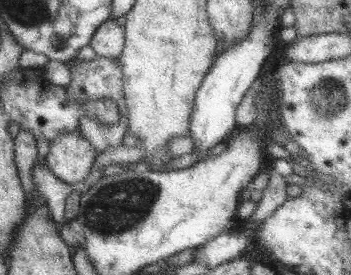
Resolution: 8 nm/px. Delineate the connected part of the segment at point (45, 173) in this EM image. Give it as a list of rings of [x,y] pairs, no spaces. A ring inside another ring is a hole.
[[[36,162],[32,167],[32,180],[36,191],[44,197],[53,220],[67,224],[65,218],[67,198],[74,192],[74,186],[61,181],[48,167],[46,162]]]

